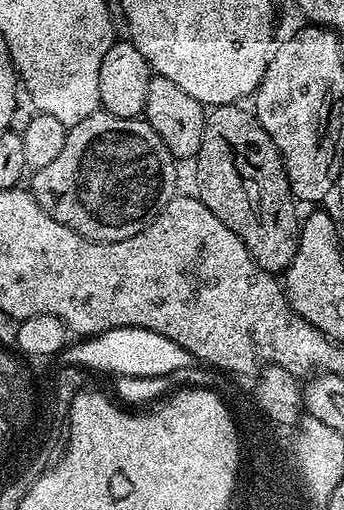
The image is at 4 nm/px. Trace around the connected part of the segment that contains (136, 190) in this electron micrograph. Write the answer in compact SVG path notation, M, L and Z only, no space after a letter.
M99 109L79 121L79 125L68 128L67 141L63 141L59 157L55 157L51 165L43 165L43 169L32 172L31 190L37 204L55 217L55 221L67 225L67 229L92 243L114 243L135 237L135 233L144 229L169 204L175 194L176 166L173 154L144 118L124 119Z

